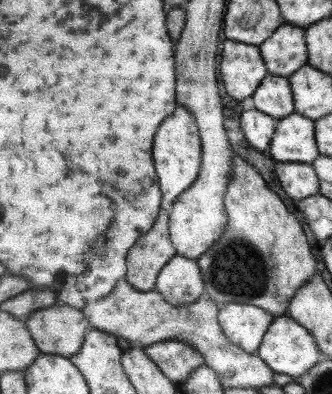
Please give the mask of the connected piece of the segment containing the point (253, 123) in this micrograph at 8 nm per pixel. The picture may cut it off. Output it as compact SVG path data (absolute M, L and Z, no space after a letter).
M256 109L243 111L241 114L241 129L250 146L260 152L270 149L272 137L278 128L279 119L264 114Z

